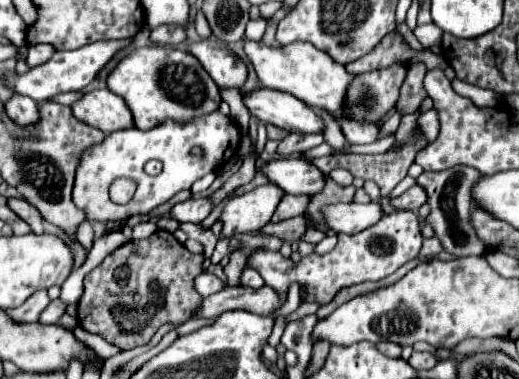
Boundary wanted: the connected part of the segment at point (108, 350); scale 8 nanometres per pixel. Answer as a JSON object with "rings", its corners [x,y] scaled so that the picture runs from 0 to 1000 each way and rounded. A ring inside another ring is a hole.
{"rings":[[[154,858],[141,868],[141,879],[152,900],[177,918],[198,947],[208,947],[235,926],[222,910],[202,900],[195,887],[168,876]]]}

